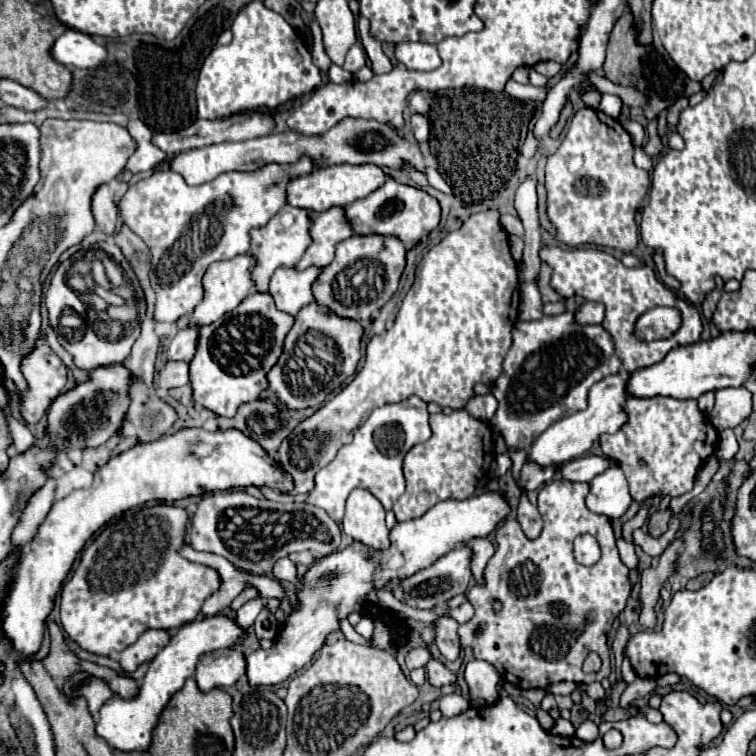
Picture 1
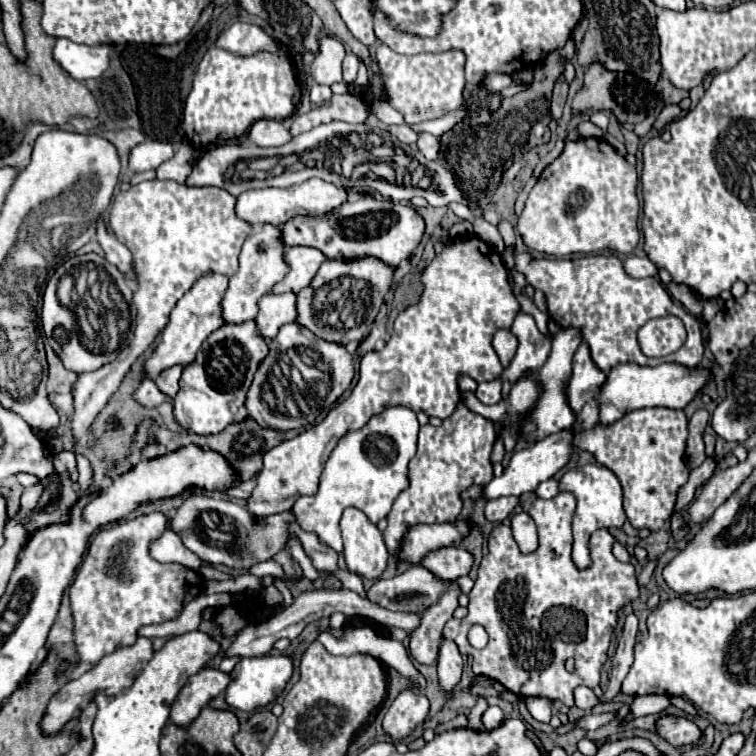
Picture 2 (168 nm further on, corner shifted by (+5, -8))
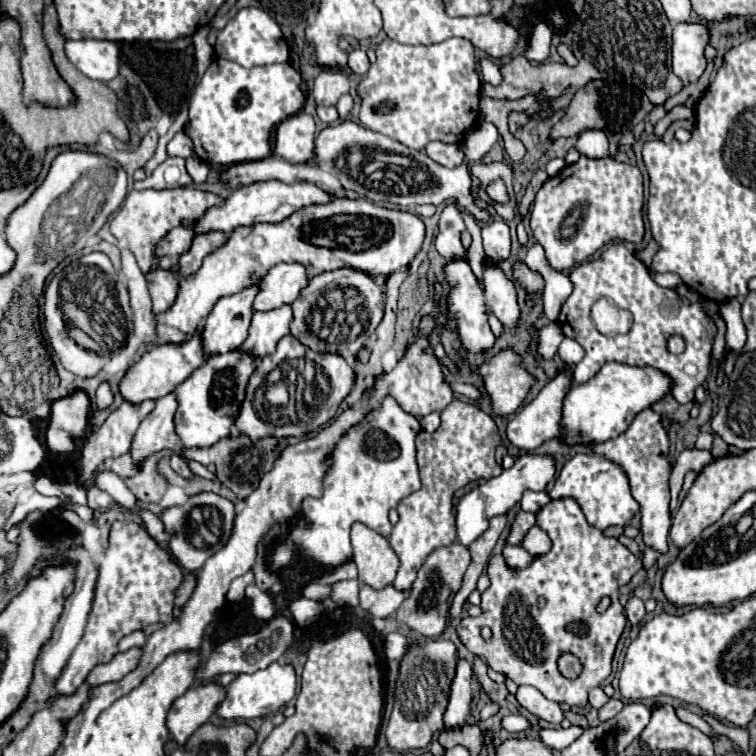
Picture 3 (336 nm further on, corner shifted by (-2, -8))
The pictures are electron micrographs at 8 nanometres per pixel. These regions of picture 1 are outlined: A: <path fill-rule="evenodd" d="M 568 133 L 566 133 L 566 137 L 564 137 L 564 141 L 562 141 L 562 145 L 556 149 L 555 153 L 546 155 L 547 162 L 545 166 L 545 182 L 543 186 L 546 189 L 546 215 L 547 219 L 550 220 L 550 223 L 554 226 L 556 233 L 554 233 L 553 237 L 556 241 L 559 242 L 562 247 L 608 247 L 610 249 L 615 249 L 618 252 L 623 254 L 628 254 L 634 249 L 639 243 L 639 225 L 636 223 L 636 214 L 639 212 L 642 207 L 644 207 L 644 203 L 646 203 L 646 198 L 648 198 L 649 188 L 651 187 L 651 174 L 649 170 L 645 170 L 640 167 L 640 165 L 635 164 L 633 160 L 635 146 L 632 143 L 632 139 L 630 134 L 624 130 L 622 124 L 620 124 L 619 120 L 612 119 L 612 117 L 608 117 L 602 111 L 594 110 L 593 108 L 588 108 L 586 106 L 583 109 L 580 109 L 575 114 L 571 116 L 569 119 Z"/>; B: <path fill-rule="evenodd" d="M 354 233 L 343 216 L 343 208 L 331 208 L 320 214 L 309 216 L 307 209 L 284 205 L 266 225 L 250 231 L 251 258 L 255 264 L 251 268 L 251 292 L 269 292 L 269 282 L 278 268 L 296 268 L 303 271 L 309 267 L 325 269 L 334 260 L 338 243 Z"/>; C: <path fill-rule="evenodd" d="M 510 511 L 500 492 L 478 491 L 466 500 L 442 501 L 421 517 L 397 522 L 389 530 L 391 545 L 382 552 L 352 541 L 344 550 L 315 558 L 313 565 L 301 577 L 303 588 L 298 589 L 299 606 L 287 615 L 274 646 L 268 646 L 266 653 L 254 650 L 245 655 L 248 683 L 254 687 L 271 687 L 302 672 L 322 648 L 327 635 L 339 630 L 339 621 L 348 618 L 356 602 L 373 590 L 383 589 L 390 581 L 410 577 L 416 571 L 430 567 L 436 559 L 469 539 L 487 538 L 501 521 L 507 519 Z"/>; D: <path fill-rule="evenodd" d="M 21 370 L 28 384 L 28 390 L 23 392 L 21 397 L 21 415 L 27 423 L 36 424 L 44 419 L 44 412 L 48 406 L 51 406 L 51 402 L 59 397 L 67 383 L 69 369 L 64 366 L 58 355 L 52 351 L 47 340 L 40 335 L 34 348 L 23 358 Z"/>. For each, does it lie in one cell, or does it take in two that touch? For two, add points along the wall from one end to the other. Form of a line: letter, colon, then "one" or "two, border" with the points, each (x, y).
A: one
B: two, border (312, 217), (308, 227), (309, 245), (294, 265), (295, 267)
C: one
D: one

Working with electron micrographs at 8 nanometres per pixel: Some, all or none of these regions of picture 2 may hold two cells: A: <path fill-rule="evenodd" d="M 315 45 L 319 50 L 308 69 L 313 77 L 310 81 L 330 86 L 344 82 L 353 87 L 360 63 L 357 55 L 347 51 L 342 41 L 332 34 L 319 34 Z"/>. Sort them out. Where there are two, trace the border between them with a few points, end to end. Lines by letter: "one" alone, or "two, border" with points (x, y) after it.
A: two, border (347, 51), (341, 62), (341, 77), (343, 81)

